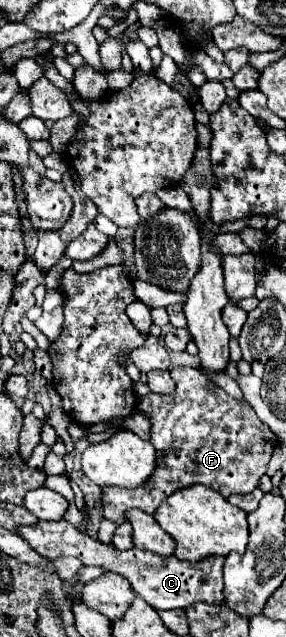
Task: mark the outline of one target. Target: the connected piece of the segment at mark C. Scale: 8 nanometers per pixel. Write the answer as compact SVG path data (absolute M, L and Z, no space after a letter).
M61 519L61 521L39 521L35 527L23 527L23 529L19 529L19 535L37 553L41 553L47 559L59 559L59 557L71 555L71 557L81 559L83 565L97 565L97 567L103 567L107 571L115 571L115 573L123 575L133 585L133 591L139 597L143 597L157 611L159 609L181 609L181 607L193 605L197 601L203 601L203 603L219 603L219 601L223 601L223 571L221 569L223 569L225 557L205 557L205 561L197 561L197 565L193 565L191 561L181 561L175 555L155 557L155 553L149 553L149 551L143 551L143 549L135 549L135 547L129 549L129 551L117 551L111 545L105 545L105 543L101 543L97 539L91 539L85 531L73 527L65 519Z

